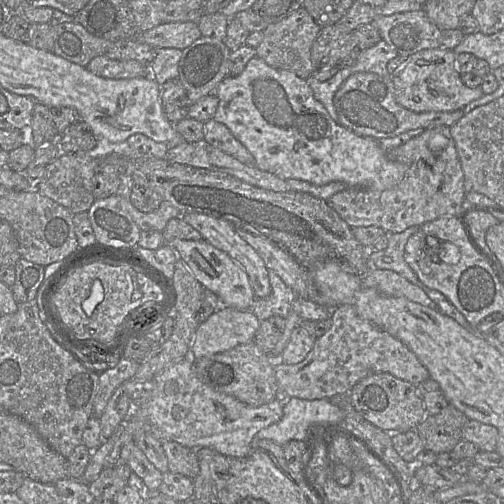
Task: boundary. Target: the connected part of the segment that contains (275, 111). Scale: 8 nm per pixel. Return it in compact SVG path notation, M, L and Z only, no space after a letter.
M253 57L238 76L227 76L215 88L219 99L214 120L228 127L233 136L253 155L256 166L284 179L299 179L314 185L343 182L347 187L366 187L387 190L396 186L404 177L406 165L392 161L374 137L359 136L339 125L325 106L314 97L305 79L291 71L278 70L263 59Z

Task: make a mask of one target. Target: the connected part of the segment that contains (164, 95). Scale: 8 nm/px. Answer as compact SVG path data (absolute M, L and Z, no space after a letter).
M171 79L160 86L161 107L164 116L172 124L188 118L191 101L180 79Z

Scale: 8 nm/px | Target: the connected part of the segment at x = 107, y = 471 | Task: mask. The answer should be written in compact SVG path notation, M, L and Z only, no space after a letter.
M128 464L104 468L99 476L89 484L89 491L98 500L112 500L128 485L132 473Z

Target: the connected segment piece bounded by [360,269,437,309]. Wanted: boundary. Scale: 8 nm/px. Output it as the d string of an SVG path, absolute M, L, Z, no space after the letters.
M369 270L360 276L364 287L374 288L391 297L404 297L431 309L437 309L436 304L418 286L392 270Z

